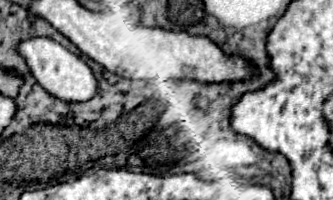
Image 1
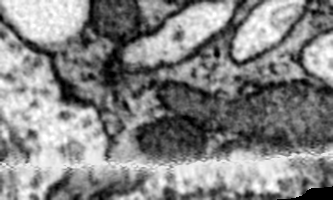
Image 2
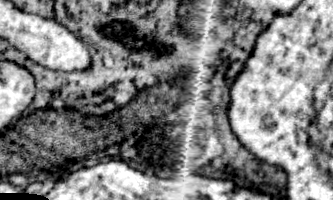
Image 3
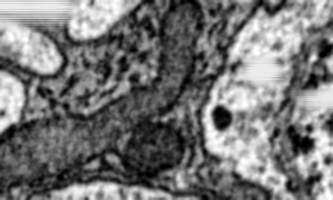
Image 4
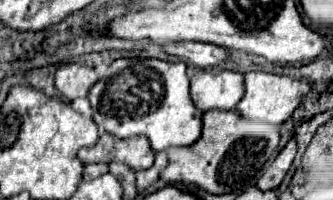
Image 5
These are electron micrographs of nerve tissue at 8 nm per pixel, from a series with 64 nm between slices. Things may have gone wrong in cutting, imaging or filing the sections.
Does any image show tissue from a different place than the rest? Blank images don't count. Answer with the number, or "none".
5

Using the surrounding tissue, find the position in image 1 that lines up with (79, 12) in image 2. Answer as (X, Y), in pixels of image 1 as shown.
(217, 0)

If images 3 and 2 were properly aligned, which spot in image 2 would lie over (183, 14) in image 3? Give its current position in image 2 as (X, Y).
(136, 16)

